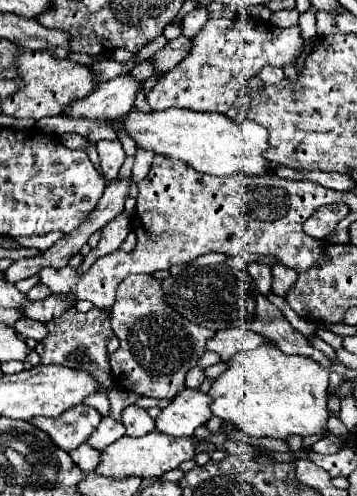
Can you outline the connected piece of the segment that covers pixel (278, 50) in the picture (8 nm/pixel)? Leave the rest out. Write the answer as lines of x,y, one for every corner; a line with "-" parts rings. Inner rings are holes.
210,18
204,28
192,38
190,54
146,96
146,102
154,110
166,108
188,108
198,112
222,112
234,108
240,88
258,76
264,66
284,68
294,64
304,46
300,26
278,28
270,22
254,22
240,18

